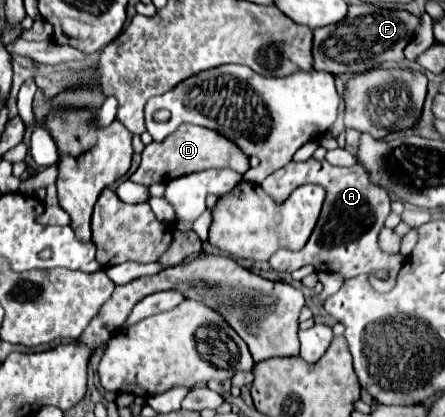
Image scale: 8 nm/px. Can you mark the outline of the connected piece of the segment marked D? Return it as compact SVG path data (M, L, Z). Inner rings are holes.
M182 124L164 142L160 142L160 144L152 142L144 148L142 162L140 162L138 170L130 176L130 180L136 184L148 186L154 182L168 182L168 180L186 176L190 172L200 172L200 170L208 170L208 168L230 168L230 170L236 170L238 174L244 174L250 166L248 166L248 158L244 158L240 148L236 148L232 142L228 142L214 130L200 128L194 124Z

